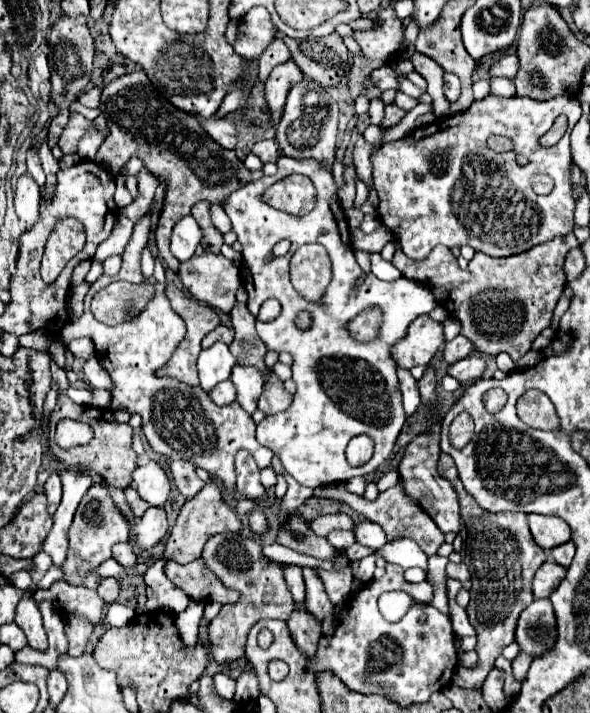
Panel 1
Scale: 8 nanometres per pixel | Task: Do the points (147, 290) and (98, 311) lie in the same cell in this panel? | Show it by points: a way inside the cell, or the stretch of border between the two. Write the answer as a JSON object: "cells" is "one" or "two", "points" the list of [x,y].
{"cells":"one","points":[[122,295]]}

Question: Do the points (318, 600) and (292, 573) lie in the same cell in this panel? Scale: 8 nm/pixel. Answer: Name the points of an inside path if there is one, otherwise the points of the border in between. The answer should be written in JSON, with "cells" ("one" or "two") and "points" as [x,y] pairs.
{"cells":"two","points":[[302,567],[302,575],[304,578],[306,588],[306,596],[303,606]]}

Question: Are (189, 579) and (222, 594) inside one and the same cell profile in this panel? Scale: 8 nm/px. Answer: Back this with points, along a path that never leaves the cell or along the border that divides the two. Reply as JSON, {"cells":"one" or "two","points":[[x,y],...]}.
{"cells":"one","points":[[205,587]]}

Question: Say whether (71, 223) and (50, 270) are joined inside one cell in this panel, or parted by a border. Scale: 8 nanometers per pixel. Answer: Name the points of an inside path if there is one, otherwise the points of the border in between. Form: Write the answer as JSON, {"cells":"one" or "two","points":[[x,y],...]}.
{"cells":"one","points":[[63,228],[61,244],[52,249]]}

